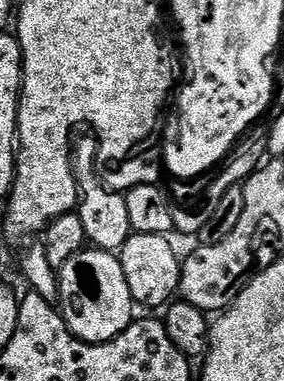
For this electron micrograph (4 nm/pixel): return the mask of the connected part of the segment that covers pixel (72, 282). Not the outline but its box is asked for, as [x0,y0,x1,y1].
[58,248,136,342]

